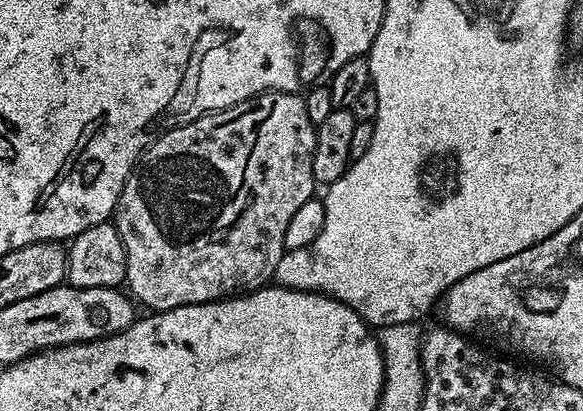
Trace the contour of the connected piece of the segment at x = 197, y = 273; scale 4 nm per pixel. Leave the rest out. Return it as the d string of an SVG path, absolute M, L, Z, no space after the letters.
M270 92L256 94L253 98L243 100L226 110L215 110L211 114L185 122L182 126L175 126L156 138L129 173L129 179L119 196L115 211L115 225L125 245L127 256L125 282L127 287L129 286L128 293L140 305L142 302L143 305L149 306L145 308L150 311L160 312L200 302L217 302L221 298L251 294L263 286L270 285L274 281L275 268L279 268L279 260L286 252L287 224L291 224L291 216L295 216L295 211L301 205L307 204L307 200L315 194L311 160L315 152L316 135L317 128L311 116L307 116L305 99L300 93Z

